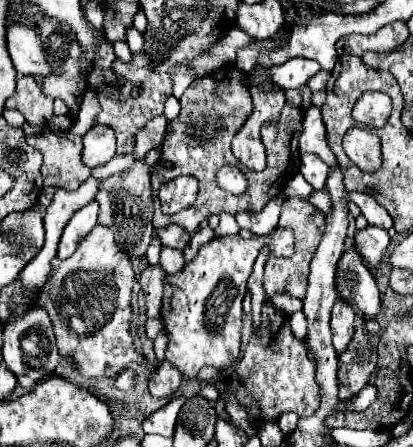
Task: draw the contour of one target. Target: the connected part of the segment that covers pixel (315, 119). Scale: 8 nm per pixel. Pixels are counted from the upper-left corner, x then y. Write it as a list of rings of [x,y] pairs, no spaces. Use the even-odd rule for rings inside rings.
[[[310,107],[304,115],[304,131],[300,137],[300,153],[316,153],[330,169],[336,165],[336,157],[326,145],[326,129],[318,107]]]

